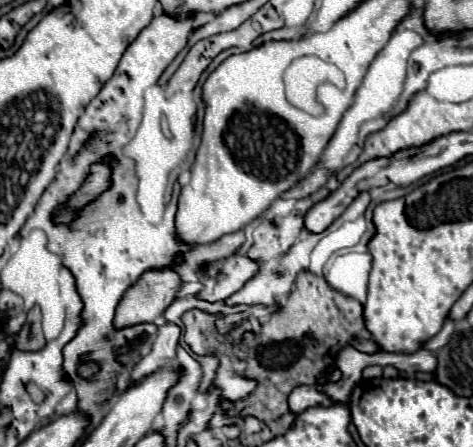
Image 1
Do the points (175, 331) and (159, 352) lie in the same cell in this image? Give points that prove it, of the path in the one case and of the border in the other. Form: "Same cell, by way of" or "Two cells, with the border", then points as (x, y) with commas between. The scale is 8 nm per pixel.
Same cell, by way of (162, 340)

